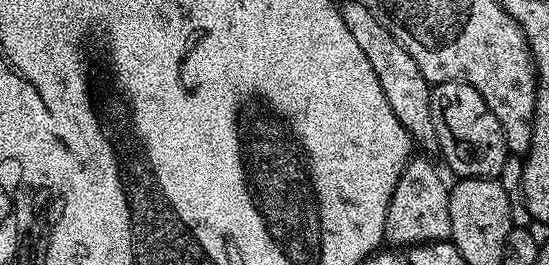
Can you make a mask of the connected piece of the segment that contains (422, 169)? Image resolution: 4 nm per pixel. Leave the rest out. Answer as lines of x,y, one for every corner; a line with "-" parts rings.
413,157
404,164
402,177
388,199
388,212
384,226
384,243
396,249
411,249
429,241
451,240
449,184
436,172
431,158

